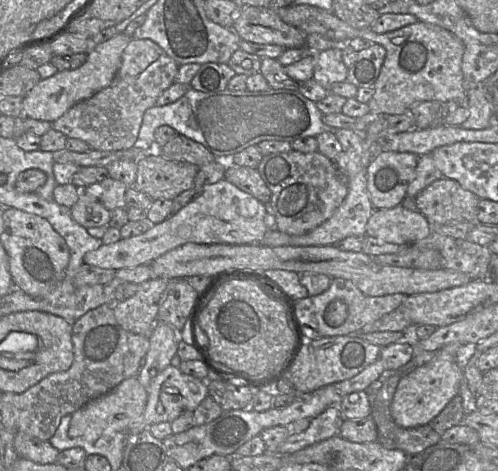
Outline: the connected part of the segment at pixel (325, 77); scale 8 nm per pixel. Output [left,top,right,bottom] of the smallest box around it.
[313,46,348,90]

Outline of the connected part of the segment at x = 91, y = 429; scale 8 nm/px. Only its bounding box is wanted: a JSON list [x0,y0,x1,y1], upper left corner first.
[68,376,147,441]

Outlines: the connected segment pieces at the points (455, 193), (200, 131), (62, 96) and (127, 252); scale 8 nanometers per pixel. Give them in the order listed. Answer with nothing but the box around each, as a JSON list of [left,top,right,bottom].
[[416,177,480,226],[134,88,333,157],[20,33,131,123],[84,179,268,270]]

